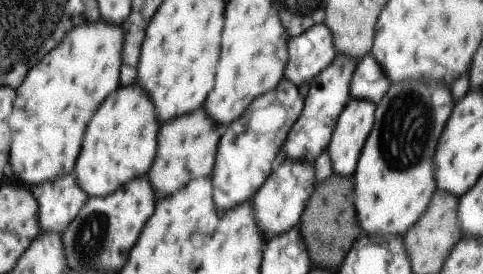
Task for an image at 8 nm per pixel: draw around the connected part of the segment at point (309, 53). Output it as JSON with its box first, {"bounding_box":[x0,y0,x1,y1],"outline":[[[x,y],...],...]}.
{"bounding_box":[286,23,338,85],"outline":[[[325,23],[312,26],[301,36],[290,38],[286,77],[297,84],[311,85],[338,57],[334,34]]]}

